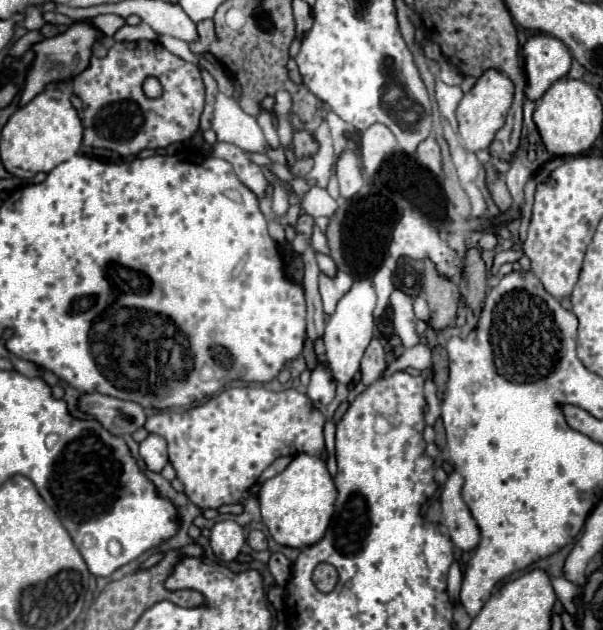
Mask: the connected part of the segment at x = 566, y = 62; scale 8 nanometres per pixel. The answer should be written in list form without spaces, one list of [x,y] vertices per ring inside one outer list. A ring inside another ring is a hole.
[[[533,35],[523,45],[527,91],[525,97],[539,99],[557,79],[563,79],[571,69],[571,53],[553,35]]]

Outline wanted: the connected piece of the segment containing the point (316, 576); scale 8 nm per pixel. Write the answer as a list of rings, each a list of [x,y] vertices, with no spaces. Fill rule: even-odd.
[[[319,563],[315,567],[315,571],[313,571],[313,583],[323,593],[333,591],[335,585],[337,585],[337,579],[339,579],[337,569],[333,565],[329,565],[329,563]]]

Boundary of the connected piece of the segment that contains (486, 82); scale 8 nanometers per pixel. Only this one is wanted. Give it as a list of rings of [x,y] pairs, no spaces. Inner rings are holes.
[[[485,71],[479,77],[477,85],[461,99],[461,103],[457,107],[459,135],[463,139],[463,145],[469,151],[487,149],[491,145],[495,133],[503,127],[511,103],[513,103],[513,83],[505,75],[501,75],[499,71]]]

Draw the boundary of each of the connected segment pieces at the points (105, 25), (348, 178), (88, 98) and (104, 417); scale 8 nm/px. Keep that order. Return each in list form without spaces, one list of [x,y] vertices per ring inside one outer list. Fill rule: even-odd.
[[[97,15],[97,17],[91,17],[91,19],[85,19],[85,23],[95,27],[97,31],[101,31],[103,35],[111,37],[119,27],[125,25],[125,19],[121,19],[119,15]]]
[[[343,151],[337,157],[335,175],[343,197],[353,197],[363,187],[363,173],[361,173],[361,161],[357,151]]]
[[[135,41],[135,43],[113,43],[105,57],[91,57],[89,67],[73,77],[73,93],[83,101],[83,143],[87,147],[105,147],[121,153],[123,157],[137,155],[143,149],[159,149],[171,143],[189,139],[197,127],[205,105],[205,87],[197,65],[183,61],[181,57],[167,51],[157,41]],[[145,77],[157,77],[163,85],[163,95],[157,99],[145,97],[141,85]]]
[[[97,391],[79,395],[77,407],[85,415],[91,415],[95,421],[99,421],[109,433],[119,437],[137,431],[147,419],[139,403],[129,403],[111,395],[101,395]]]

